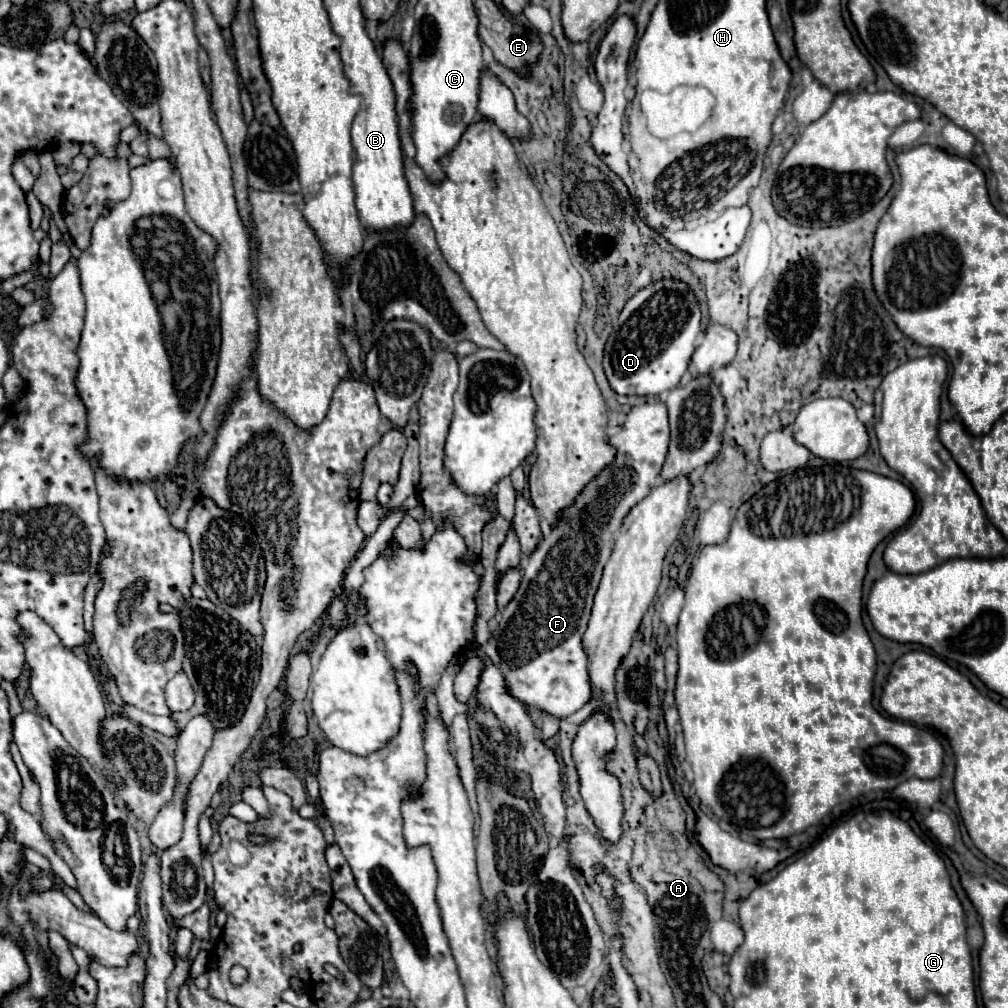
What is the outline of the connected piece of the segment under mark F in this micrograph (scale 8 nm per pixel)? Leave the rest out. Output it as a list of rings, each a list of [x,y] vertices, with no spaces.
[[[653,400],[633,406],[623,430],[609,442],[617,448],[617,458],[577,496],[575,504],[563,512],[557,528],[549,530],[537,550],[527,556],[521,586],[499,620],[501,644],[497,650],[511,694],[557,718],[567,718],[591,700],[583,634],[603,566],[611,556],[613,534],[625,514],[661,482],[661,468],[669,450],[665,404]]]

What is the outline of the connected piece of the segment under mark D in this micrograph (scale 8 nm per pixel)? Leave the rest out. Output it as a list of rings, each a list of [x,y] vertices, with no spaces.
[[[661,278],[641,288],[621,310],[617,326],[613,328],[607,346],[603,368],[611,388],[617,394],[637,394],[637,396],[657,396],[663,390],[671,390],[679,384],[681,376],[689,368],[689,360],[695,352],[695,338],[701,332],[701,308],[693,290],[675,278]]]

